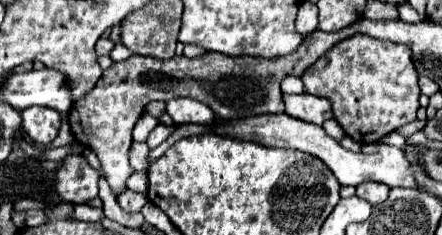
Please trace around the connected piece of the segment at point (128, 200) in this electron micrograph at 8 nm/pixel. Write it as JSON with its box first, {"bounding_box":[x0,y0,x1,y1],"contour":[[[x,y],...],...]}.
{"bounding_box":[118,191,148,213],"contour":[[[124,191],[124,193],[120,193],[120,195],[118,195],[118,205],[120,205],[126,213],[138,213],[146,203],[148,203],[146,193]]]}

